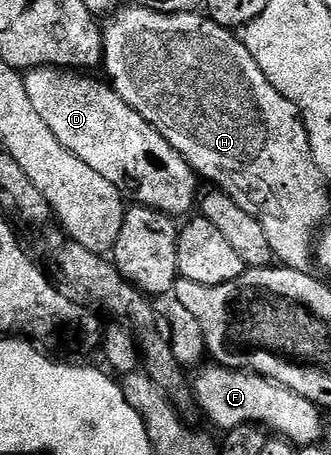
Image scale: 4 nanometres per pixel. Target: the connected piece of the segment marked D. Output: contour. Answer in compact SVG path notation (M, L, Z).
M29 68L26 69L23 81L25 82L25 94L29 94L29 102L33 110L45 121L45 126L53 130L53 138L69 150L69 154L77 154L85 166L90 166L105 178L105 182L113 182L117 190L123 193L128 201L134 202L141 208L152 208L158 212L164 212L172 218L186 217L191 207L196 207L197 197L200 195L200 177L185 162L185 158L133 106L129 106L116 94L114 87L102 79L90 80L90 75L80 74L75 70L66 68Z

